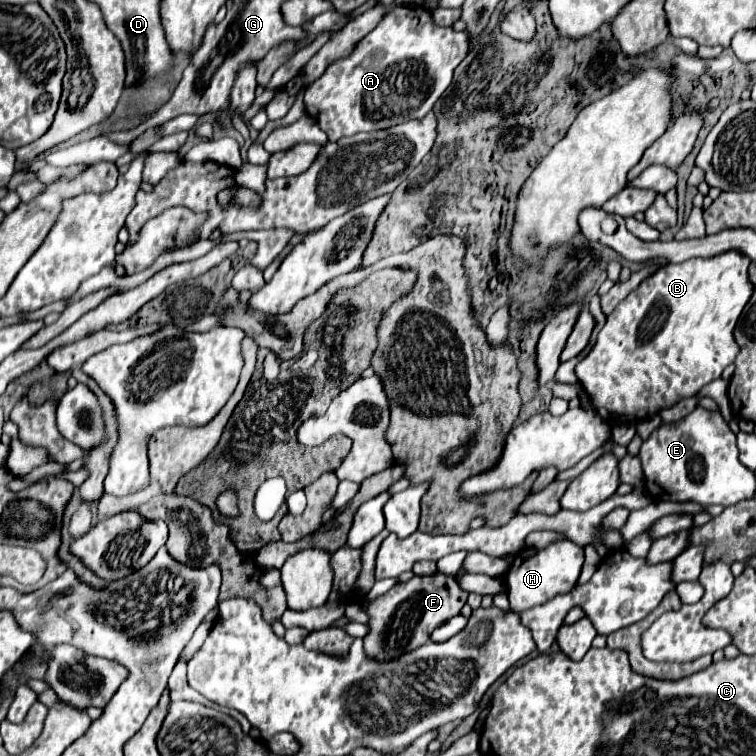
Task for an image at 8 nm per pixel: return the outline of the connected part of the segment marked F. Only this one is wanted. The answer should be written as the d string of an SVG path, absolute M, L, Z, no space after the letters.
M434 573L428 577L414 577L406 583L398 583L392 591L366 603L368 633L364 635L364 651L374 661L392 661L404 653L410 653L430 641L436 627L456 617L466 605L468 593L462 591L454 577Z

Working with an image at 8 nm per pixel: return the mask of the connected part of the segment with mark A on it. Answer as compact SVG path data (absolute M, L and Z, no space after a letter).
M398 5L392 7L380 23L356 43L350 55L336 59L326 67L326 71L308 85L304 93L306 113L316 119L322 131L328 133L330 141L338 141L340 137L350 137L360 131L388 129L398 123L406 123L410 119L422 119L446 91L452 81L452 71L466 57L468 39L464 33L456 33L450 27L436 27L432 23L430 11L422 5Z

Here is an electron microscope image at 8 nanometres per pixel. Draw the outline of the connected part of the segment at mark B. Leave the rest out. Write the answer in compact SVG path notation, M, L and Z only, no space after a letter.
M740 251L668 263L630 291L630 295L608 315L596 345L576 365L578 381L590 395L596 413L606 423L636 423L652 417L660 409L696 395L706 383L718 379L722 371L734 363L740 349L732 333L742 309L754 293L754 283L750 283L748 275L750 263L752 259Z

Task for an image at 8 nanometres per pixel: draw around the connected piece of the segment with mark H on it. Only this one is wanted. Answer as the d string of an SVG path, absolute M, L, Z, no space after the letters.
M556 541L544 549L526 547L526 549L518 551L512 559L510 571L506 573L510 609L516 613L522 613L522 611L528 611L536 605L542 605L550 599L554 599L556 595L572 591L580 577L582 563L584 563L584 547L580 547L572 541Z

